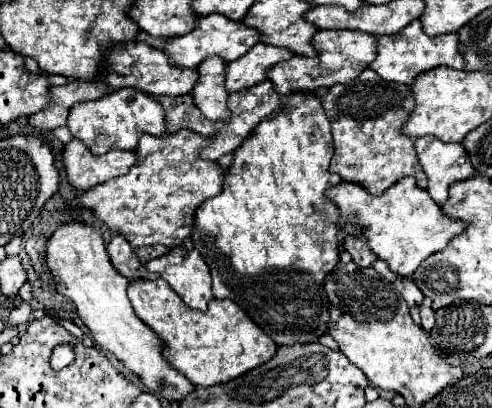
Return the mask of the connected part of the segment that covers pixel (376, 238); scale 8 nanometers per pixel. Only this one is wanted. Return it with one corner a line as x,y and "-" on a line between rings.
403,177
399,183
389,187
383,195
371,195
365,187
357,183
339,183
335,189
327,191
329,199
341,209
343,237
357,233
357,227
367,233
369,247
383,259
389,269
397,275
409,277
429,255
443,251
447,243
465,231
467,223
459,219
449,219
443,215
441,207
431,199
425,189
419,189
415,177

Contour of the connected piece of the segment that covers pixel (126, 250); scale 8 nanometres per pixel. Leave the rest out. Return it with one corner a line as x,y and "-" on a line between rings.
121,233
109,241
107,253
113,267
117,267
117,271
121,271
123,277
127,277
129,281
135,281
141,277
141,261
137,259
135,251
129,247
129,241
125,241

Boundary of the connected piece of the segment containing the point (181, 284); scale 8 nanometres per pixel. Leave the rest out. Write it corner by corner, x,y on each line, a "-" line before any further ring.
173,247
167,255
151,259
147,269
159,273
191,309
205,311
205,305
213,299
211,273
197,249

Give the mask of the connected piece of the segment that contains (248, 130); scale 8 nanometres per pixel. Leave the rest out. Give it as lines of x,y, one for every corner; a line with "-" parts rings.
265,81
265,83
259,83
257,87
231,93
231,97
229,97
229,109
233,111
233,121
229,121
221,131
215,133
213,143
201,151
201,157
203,157
203,159
217,161
219,157
223,157
223,155
227,155
227,153
233,153
233,151
253,133
253,129
255,129
265,117
269,117
271,113
275,113
275,111
281,109
281,97
279,97
279,93
275,91
275,85
273,85
271,81

